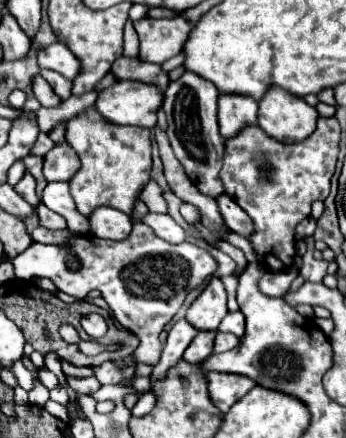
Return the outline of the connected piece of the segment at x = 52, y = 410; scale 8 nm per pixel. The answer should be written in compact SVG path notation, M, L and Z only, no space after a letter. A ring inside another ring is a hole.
M48 400L44 408L53 416L61 419L64 422L68 422L68 412L65 406L62 406L52 400Z

